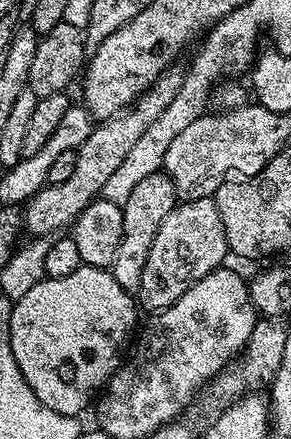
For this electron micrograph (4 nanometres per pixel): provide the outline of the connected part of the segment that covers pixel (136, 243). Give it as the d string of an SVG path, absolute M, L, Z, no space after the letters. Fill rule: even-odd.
M160 171L153 175L145 175L137 187L133 187L129 199L123 207L123 234L121 247L117 249L117 259L111 264L111 274L128 291L138 290L141 283L141 271L145 271L145 259L149 259L149 247L153 247L153 235L157 235L157 227L161 227L161 219L173 211L177 203L177 194L167 174Z

